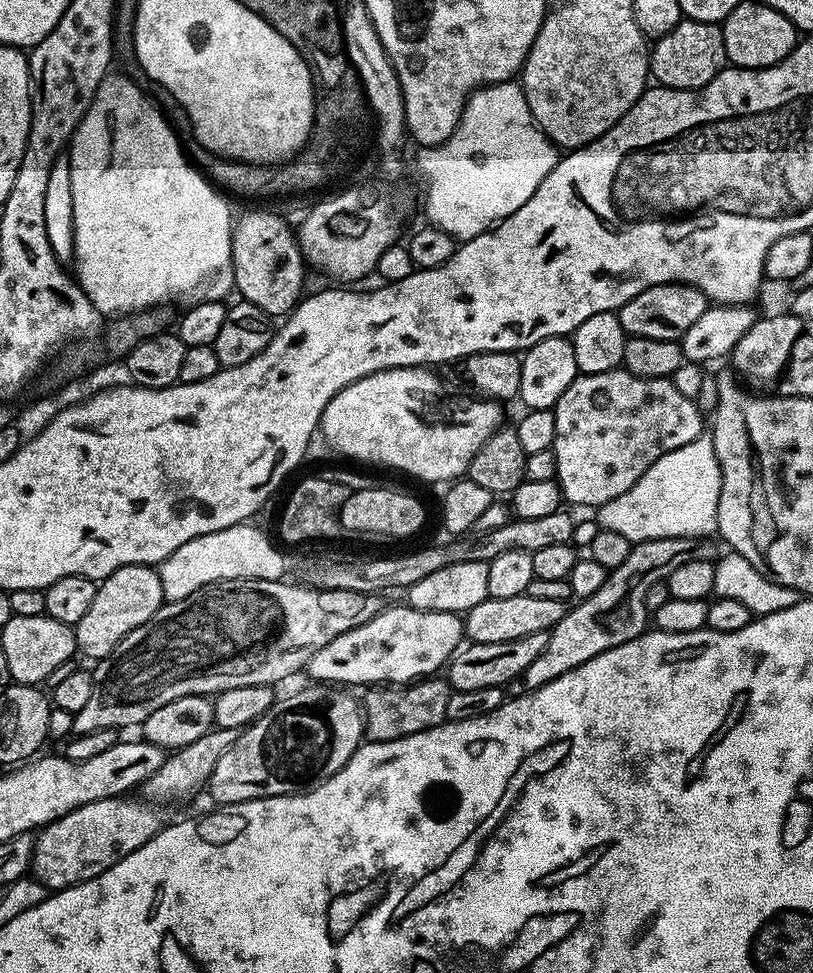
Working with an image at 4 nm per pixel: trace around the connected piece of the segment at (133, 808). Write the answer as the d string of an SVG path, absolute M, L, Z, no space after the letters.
M125 794L86 802L86 806L78 806L78 810L70 810L70 814L39 829L32 846L31 875L50 890L69 888L100 876L114 862L126 858L126 854L146 846L150 838L164 829L166 817L159 803L132 798Z

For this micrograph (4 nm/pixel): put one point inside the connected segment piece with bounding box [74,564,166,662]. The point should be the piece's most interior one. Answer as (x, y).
(123, 600)

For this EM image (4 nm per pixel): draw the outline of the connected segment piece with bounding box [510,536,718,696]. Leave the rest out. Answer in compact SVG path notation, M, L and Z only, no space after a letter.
M679 536L678 538L641 540L633 543L630 558L626 558L626 562L622 562L622 566L611 569L606 582L602 582L602 587L595 594L590 594L590 598L573 603L562 618L562 622L554 625L546 642L546 650L542 650L542 654L538 654L538 658L534 658L534 662L530 662L530 666L526 666L526 670L522 670L522 674L512 681L511 695L520 696L524 692L538 690L542 686L546 686L546 682L554 682L554 678L562 678L562 674L590 662L590 658L598 658L598 654L602 654L614 646L622 646L622 642L630 642L634 638L638 638L650 624L650 613L646 606L646 590L650 590L650 586L654 586L654 582L667 580L670 574L674 574L674 570L678 570L678 566L682 566L686 562L715 561L718 556L715 543L717 544L715 539L707 536Z

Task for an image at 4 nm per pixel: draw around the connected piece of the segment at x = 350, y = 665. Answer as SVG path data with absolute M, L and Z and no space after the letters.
M385 606L374 618L370 618L370 622L366 622L362 626L354 626L354 630L346 630L346 634L338 634L338 638L334 638L334 642L330 642L326 646L322 646L322 650L318 650L318 654L314 654L314 658L310 658L306 665L306 672L309 672L316 682L335 682L340 686L352 686L348 684L368 684L364 686L403 686L411 684L421 678L431 677L433 674L445 667L451 661L452 657L456 655L458 649L465 643L466 637L464 634L463 619L454 612L423 612L417 608L410 608L401 606L401 608L392 608L392 606Z

